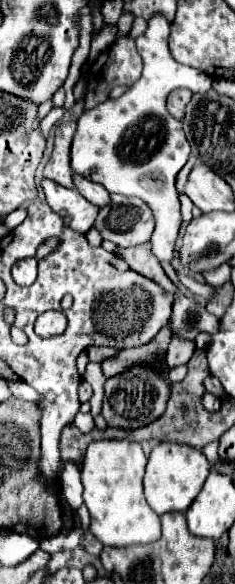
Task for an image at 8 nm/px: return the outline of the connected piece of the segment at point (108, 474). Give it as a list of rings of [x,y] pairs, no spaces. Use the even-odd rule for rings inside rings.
[[[93,440],[87,446],[85,452],[85,464],[81,472],[81,482],[83,482],[83,500],[85,506],[91,512],[91,532],[95,538],[104,546],[125,547],[133,544],[151,544],[161,538],[161,528],[159,528],[159,516],[151,510],[143,496],[143,472],[145,472],[147,458],[137,442],[129,440]]]

